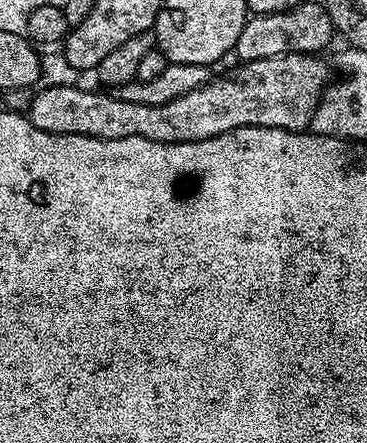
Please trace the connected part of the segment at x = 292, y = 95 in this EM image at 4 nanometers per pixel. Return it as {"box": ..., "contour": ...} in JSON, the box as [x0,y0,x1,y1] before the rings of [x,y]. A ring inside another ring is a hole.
{"box":[26,54,330,142],"contour":[[[287,54],[245,62],[237,65],[237,70],[229,78],[213,77],[194,88],[194,92],[186,92],[186,96],[178,96],[178,100],[157,106],[134,104],[119,96],[112,95],[111,98],[108,95],[111,93],[99,89],[48,86],[31,95],[26,117],[42,132],[106,140],[145,138],[155,142],[193,142],[247,126],[304,132],[309,129],[312,113],[330,82],[328,66],[322,59],[315,54]]]}

